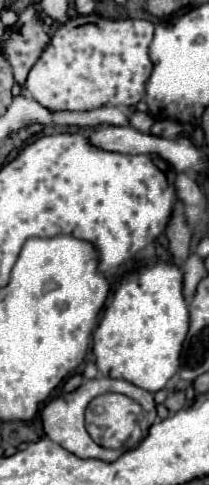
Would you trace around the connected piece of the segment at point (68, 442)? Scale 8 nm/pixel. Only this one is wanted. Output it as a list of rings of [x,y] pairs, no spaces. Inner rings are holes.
[[[95,378],[95,380],[85,380],[75,392],[71,394],[63,394],[59,398],[55,398],[53,402],[47,402],[41,410],[41,418],[43,418],[43,428],[47,438],[51,438],[53,442],[57,442],[59,446],[63,446],[65,450],[73,452],[79,458],[99,458],[103,462],[115,462],[123,452],[121,450],[103,450],[101,446],[95,446],[95,442],[91,442],[91,438],[87,438],[87,430],[83,426],[83,410],[87,408],[87,402],[91,402],[91,398],[95,398],[95,394],[107,394],[107,392],[119,392],[119,394],[127,394],[129,398],[135,398],[135,402],[139,402],[145,410],[145,414],[149,416],[149,422],[153,424],[157,418],[157,404],[153,400],[153,394],[127,382],[127,380],[113,380],[113,378]]]

